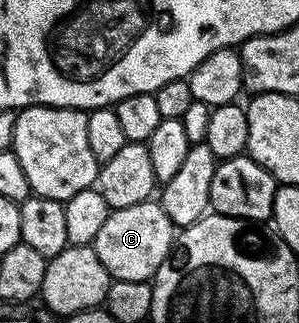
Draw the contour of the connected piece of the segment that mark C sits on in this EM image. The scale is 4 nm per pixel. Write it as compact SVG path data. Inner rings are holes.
M150 200L143 204L131 204L131 208L110 210L103 228L99 228L99 236L95 236L91 245L110 279L148 282L157 273L159 264L163 264L174 241L172 220L167 212L163 212L160 201Z

